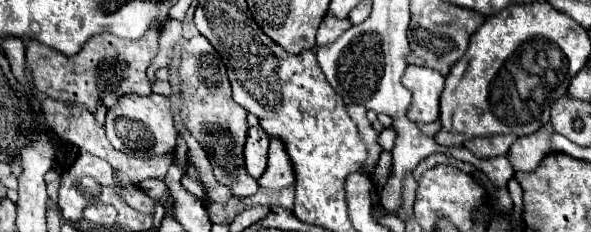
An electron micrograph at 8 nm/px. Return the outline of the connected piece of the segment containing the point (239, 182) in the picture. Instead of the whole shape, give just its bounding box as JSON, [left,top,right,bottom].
[178,36,258,198]

